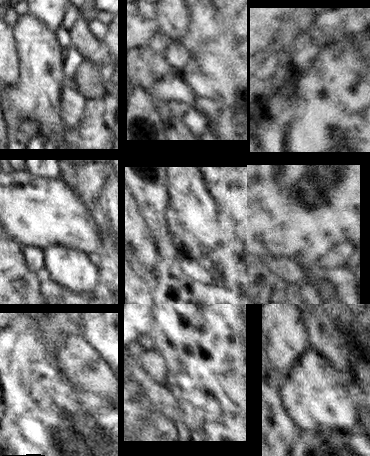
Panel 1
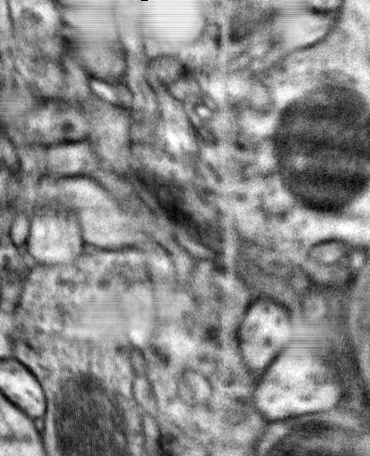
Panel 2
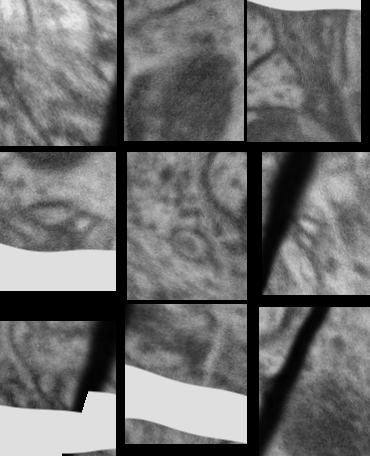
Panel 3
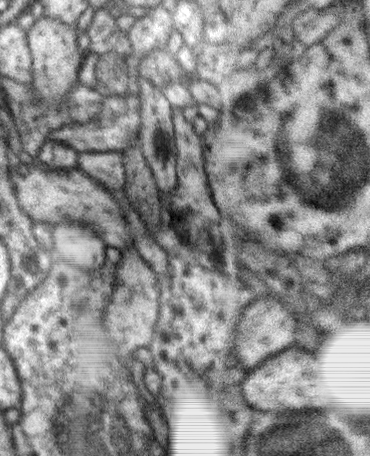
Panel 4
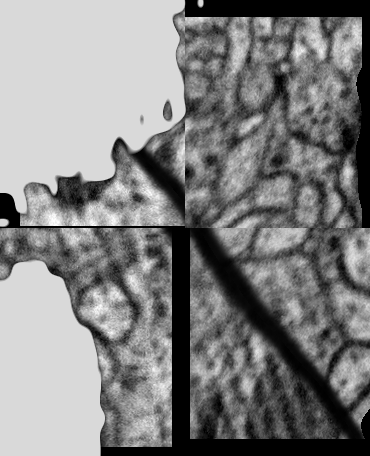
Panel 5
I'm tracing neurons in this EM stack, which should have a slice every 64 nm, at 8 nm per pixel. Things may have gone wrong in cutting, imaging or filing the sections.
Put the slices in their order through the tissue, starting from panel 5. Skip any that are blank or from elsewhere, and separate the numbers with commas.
5, 2, 3, 4, 1

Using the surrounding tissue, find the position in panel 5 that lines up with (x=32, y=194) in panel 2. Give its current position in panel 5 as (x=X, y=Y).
(x=300, y=216)

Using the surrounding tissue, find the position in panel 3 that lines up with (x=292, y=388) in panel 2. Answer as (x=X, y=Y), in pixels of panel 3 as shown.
(x=270, y=84)

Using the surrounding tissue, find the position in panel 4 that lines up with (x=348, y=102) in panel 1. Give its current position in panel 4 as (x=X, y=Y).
(x=339, y=99)

